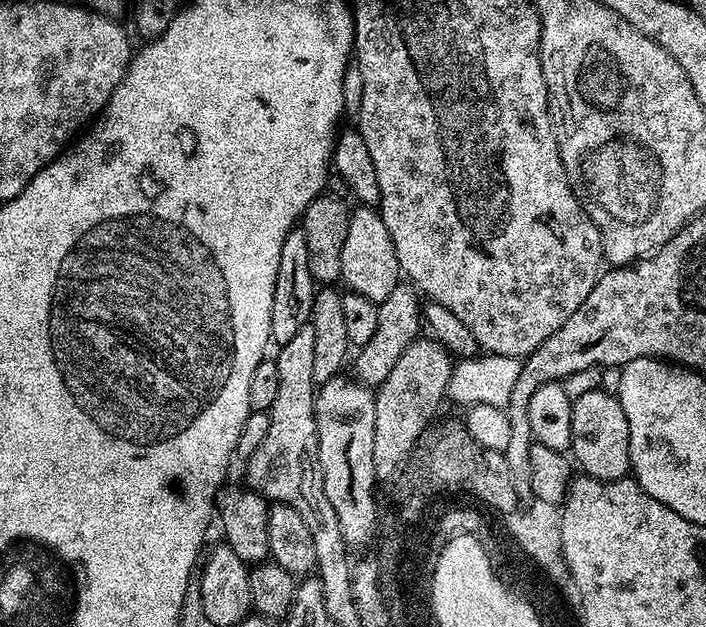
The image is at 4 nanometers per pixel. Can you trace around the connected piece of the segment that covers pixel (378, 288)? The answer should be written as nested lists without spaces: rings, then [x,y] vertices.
[[[356,206],[351,209],[350,230],[346,234],[346,246],[342,246],[340,280],[348,283],[347,291],[357,292],[362,298],[373,300],[377,306],[401,283],[400,263],[398,254],[394,254],[394,242],[390,242],[390,230],[386,230],[386,222],[382,222],[375,207]]]

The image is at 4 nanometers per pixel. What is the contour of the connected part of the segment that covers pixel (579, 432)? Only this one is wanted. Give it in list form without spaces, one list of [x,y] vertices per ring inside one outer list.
[[[598,387],[572,401],[572,446],[570,456],[581,464],[583,475],[599,480],[622,480],[629,475],[630,426],[626,422],[626,410],[622,410],[619,395],[605,392]]]

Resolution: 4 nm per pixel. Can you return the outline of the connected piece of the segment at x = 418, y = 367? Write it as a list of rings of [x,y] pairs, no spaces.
[[[417,338],[395,363],[394,370],[387,375],[386,380],[375,389],[376,405],[374,406],[374,464],[383,472],[395,467],[404,460],[405,453],[416,445],[420,437],[424,420],[427,420],[434,410],[441,410],[442,402],[448,395],[448,383],[454,367],[453,357],[440,345],[440,341],[431,338]]]

